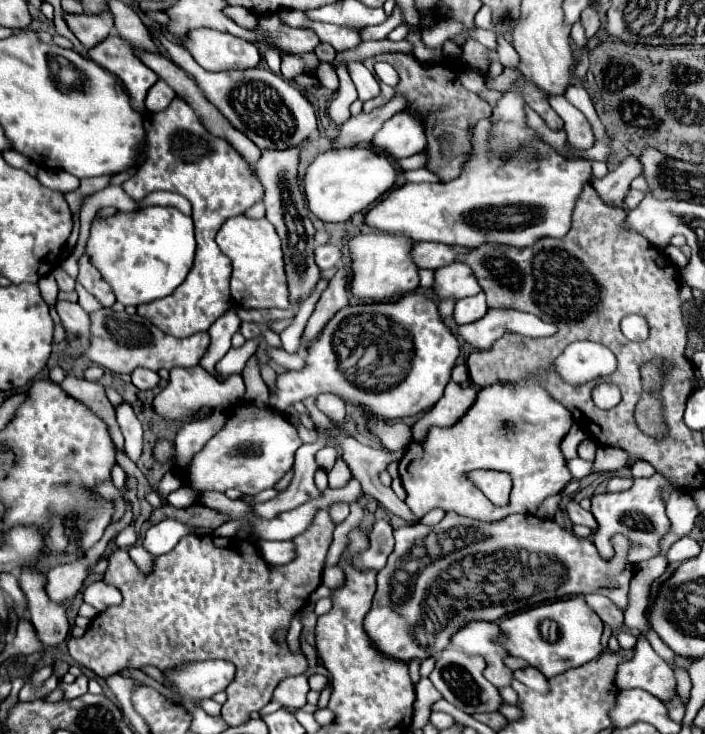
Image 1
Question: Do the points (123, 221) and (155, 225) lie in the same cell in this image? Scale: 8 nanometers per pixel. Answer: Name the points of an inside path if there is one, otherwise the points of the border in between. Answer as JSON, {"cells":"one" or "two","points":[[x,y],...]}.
{"cells":"one","points":[[137,227]]}

